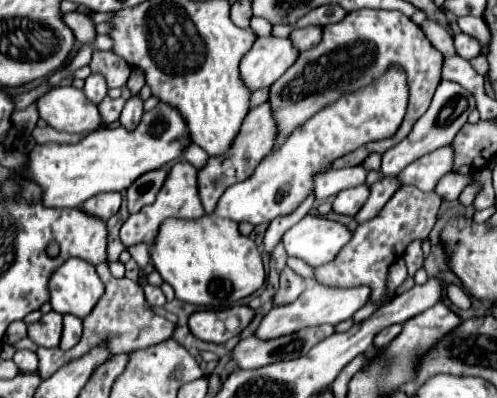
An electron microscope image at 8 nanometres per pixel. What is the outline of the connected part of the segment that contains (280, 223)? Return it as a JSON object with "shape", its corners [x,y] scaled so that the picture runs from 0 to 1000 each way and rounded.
{"shape":[[[622,485],[622,490],[614,495],[614,505],[610,505],[602,520],[594,520],[590,535],[565,540],[565,545],[557,545],[557,550],[549,550],[549,555],[541,560],[537,585],[533,585],[533,601],[529,601],[529,631],[533,631],[541,646],[545,646],[549,626],[553,626],[553,616],[565,606],[569,585],[573,585],[577,575],[586,575],[598,555],[606,555],[610,540],[618,540],[618,535],[626,530],[630,510],[634,510],[634,485]]]}

